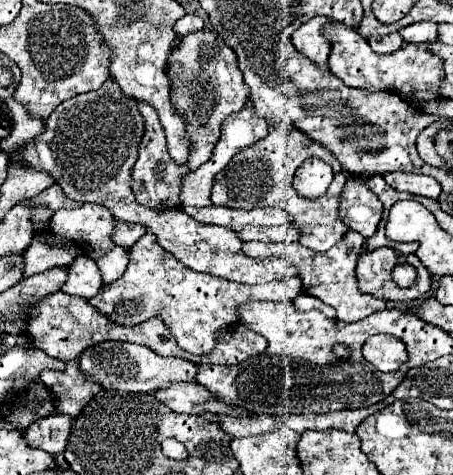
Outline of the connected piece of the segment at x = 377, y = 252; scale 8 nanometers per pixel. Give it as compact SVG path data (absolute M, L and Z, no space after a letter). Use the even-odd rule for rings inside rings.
M393 248L363 250L361 256L359 256L359 260L357 260L355 276L357 276L359 292L363 292L363 294L371 294L371 296L381 298L381 300L393 300L393 302L415 302L415 300L425 298L427 292L431 290L431 274L429 274L429 270L419 262L419 258L415 258L413 254L409 254L409 256L397 256ZM397 264L411 264L411 266L417 270L417 280L415 280L413 286L409 286L409 288L399 288L399 286L395 284L395 280L391 278L391 270L393 270Z

